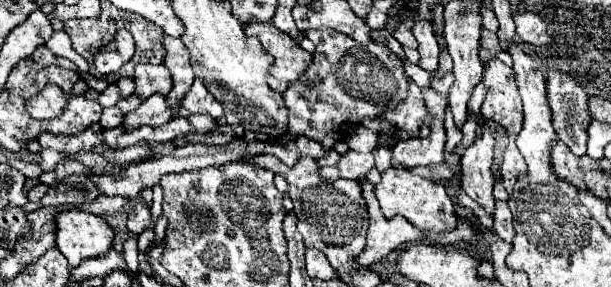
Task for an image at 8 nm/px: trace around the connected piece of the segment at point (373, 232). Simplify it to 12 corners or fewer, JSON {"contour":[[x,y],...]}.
{"contour":[[362,180],[370,212],[368,244],[360,266],[380,262],[402,242],[434,242],[434,232],[402,216],[384,218],[374,186]]}

